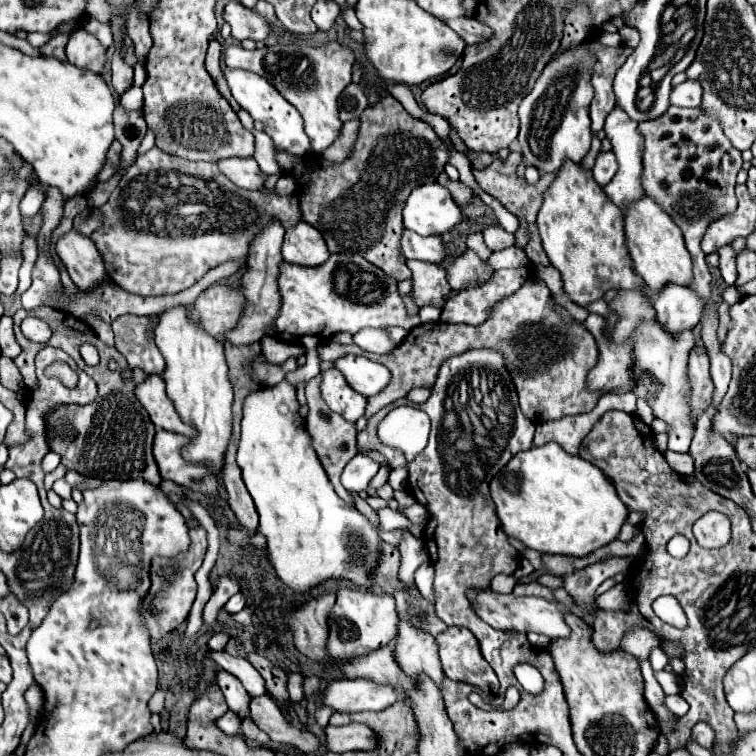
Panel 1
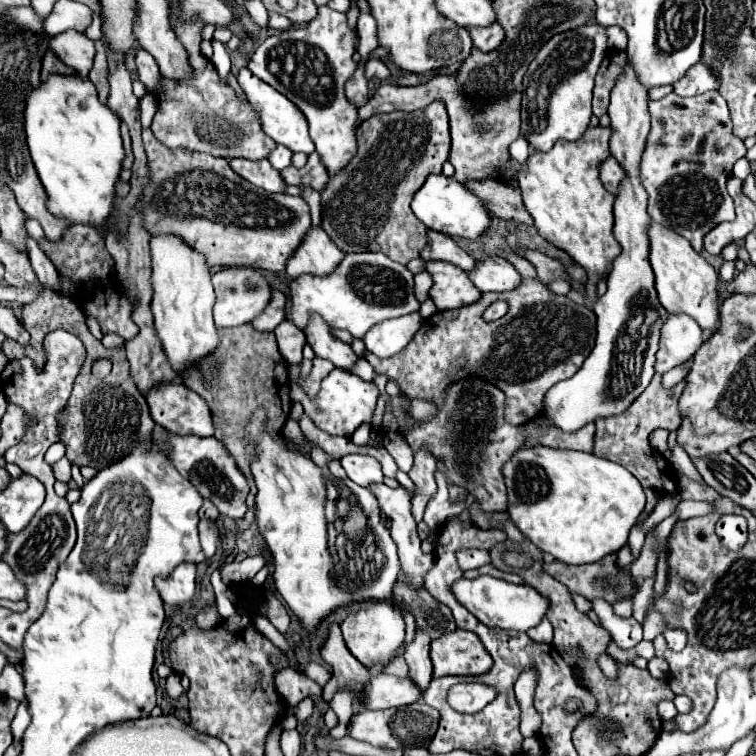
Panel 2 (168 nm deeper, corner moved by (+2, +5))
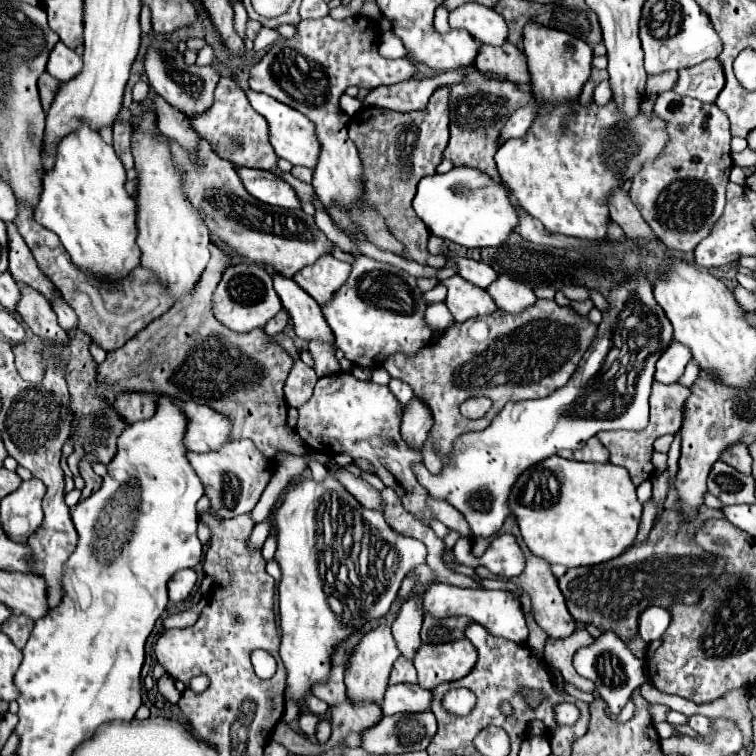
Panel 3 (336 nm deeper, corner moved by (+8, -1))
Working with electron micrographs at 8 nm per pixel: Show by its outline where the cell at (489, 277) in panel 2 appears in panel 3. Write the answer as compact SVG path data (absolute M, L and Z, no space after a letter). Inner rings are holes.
M499 275L499 279L491 283L491 287L487 287L487 293L495 299L499 309L513 315L519 311L525 311L537 301L531 287L527 287L525 283L519 283L509 275Z

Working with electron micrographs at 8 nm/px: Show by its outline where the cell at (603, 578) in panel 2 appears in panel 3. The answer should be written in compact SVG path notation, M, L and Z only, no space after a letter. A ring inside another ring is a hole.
M701 505L699 515L693 521L683 523L679 521L679 511L665 509L649 531L645 543L633 545L629 551L611 561L593 567L569 569L559 579L559 589L567 601L571 617L577 623L591 623L603 633L613 631L619 639L627 641L631 639L631 635L639 635L637 621L647 607L659 605L663 609L669 609L675 603L697 605L709 583L717 581L725 569L723 557L703 551L693 541L695 531L701 527L701 523L717 517L719 511Z

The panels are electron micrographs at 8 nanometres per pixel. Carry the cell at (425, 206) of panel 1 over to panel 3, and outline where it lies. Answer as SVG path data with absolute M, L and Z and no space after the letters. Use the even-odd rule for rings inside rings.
M453 167L449 173L423 177L413 209L433 235L463 247L499 247L519 225L517 205L511 201L507 185L503 181L493 183L489 175L475 171L475 167Z

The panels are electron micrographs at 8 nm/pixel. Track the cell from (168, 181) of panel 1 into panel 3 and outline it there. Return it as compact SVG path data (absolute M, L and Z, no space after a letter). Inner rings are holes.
M169 139L169 143L173 161L185 169L185 189L189 201L201 213L201 219L209 227L211 235L225 241L237 255L249 259L251 263L273 267L285 277L293 277L299 269L333 251L333 243L315 225L315 219L311 215L303 213L301 209L273 207L251 197L245 191L235 167L227 159L219 157L205 139L199 143L197 163L191 163L189 153L175 141Z

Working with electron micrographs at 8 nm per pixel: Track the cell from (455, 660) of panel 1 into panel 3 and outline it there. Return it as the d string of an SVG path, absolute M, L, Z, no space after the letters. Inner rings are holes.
M467 639L443 645L421 645L413 659L423 689L435 689L441 683L469 675L475 661L477 649Z

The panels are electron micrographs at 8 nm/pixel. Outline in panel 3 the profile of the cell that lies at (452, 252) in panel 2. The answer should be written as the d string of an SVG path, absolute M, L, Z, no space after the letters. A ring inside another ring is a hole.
M453 255L453 257L459 265L459 275L463 279L467 279L469 283L473 283L481 289L487 289L497 279L497 271L491 265L475 261L475 259L467 259L467 257L457 257L457 255Z

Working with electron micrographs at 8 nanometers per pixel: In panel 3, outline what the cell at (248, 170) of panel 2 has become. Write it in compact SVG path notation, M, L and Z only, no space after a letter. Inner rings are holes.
M237 169L245 189L255 199L275 205L275 207L287 207L287 209L301 209L301 201L293 187L285 183L281 177L275 177L271 171L261 169Z

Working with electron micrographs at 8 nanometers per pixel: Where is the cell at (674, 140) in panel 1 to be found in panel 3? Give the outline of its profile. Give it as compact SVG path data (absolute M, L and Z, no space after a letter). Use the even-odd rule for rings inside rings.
M675 91L661 93L653 109L667 121L671 141L657 161L645 163L633 177L629 195L643 219L653 227L657 239L669 249L687 253L709 235L725 207L725 187L733 165L729 119L717 105L681 97Z

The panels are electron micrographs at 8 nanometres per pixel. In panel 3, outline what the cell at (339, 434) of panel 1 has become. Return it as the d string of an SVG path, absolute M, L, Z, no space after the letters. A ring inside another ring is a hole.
M309 343L309 353L313 355L315 371L319 377L341 371L339 361L335 357L335 347L331 347L331 343Z

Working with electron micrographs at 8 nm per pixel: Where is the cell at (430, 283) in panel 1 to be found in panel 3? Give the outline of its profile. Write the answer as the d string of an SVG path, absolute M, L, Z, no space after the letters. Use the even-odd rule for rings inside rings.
M459 275L445 279L441 283L445 283L447 289L449 289L445 305L449 307L451 315L457 321L467 321L467 319L473 319L473 317L485 317L485 315L491 315L497 309L495 301L489 299L485 289L479 289L473 283L467 283Z

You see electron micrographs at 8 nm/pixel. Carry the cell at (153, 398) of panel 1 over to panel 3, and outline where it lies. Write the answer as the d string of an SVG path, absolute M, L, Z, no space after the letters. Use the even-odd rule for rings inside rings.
M175 401L175 403L189 417L185 433L185 445L189 451L195 453L219 451L219 447L231 441L231 421L225 415L195 401Z

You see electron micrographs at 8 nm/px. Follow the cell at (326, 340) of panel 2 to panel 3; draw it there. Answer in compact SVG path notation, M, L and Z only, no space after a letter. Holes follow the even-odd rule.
M273 271L273 283L275 283L277 295L283 301L283 307L287 309L287 313L293 319L295 333L301 339L307 339L307 341L319 339L319 341L327 341L327 343L335 341L331 327L323 319L319 303L315 299L311 299L307 295L307 291L303 291L293 279L287 279L285 275L279 275L277 271Z

